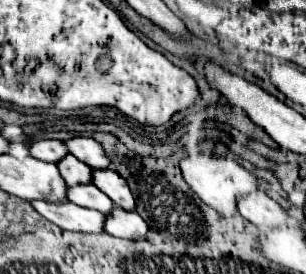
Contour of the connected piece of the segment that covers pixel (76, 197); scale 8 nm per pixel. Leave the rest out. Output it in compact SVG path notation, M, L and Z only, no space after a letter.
M81 185L81 187L71 187L69 189L69 201L79 205L79 207L87 207L87 209L97 209L105 215L109 215L113 209L117 209L115 203L111 203L111 199L103 193L97 191L95 185Z

